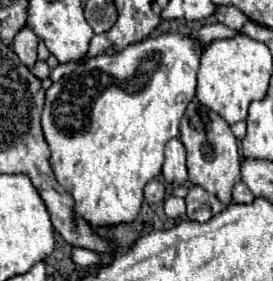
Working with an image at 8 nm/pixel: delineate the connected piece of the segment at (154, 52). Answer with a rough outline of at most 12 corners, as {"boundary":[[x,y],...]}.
{"boundary":[[161,33],[47,89],[57,183],[131,223],[195,97],[203,45]]}

